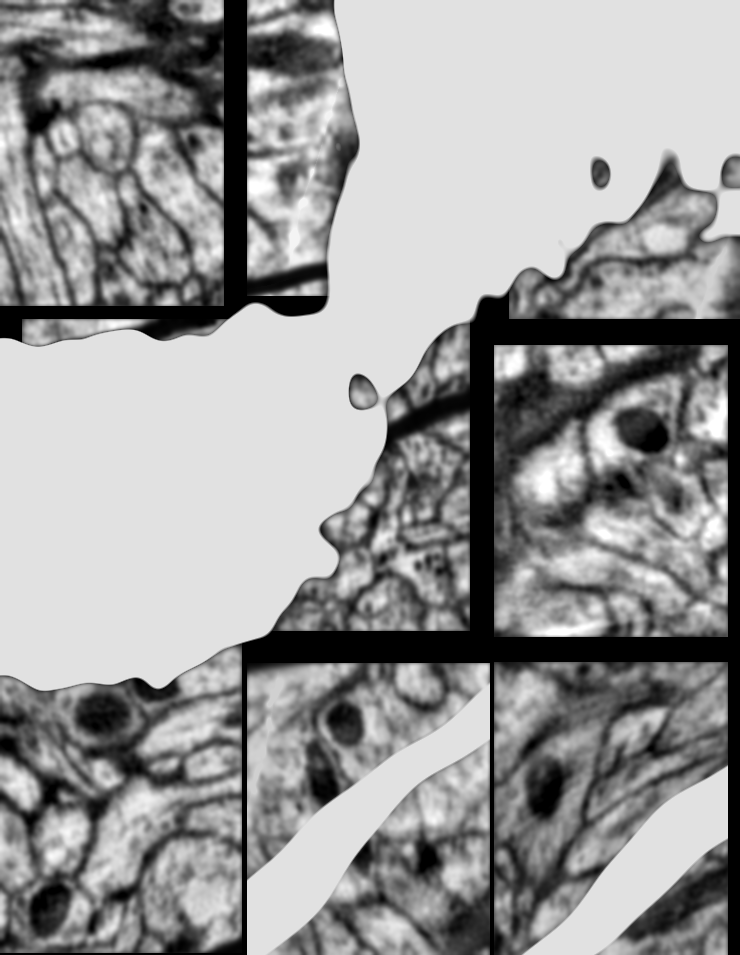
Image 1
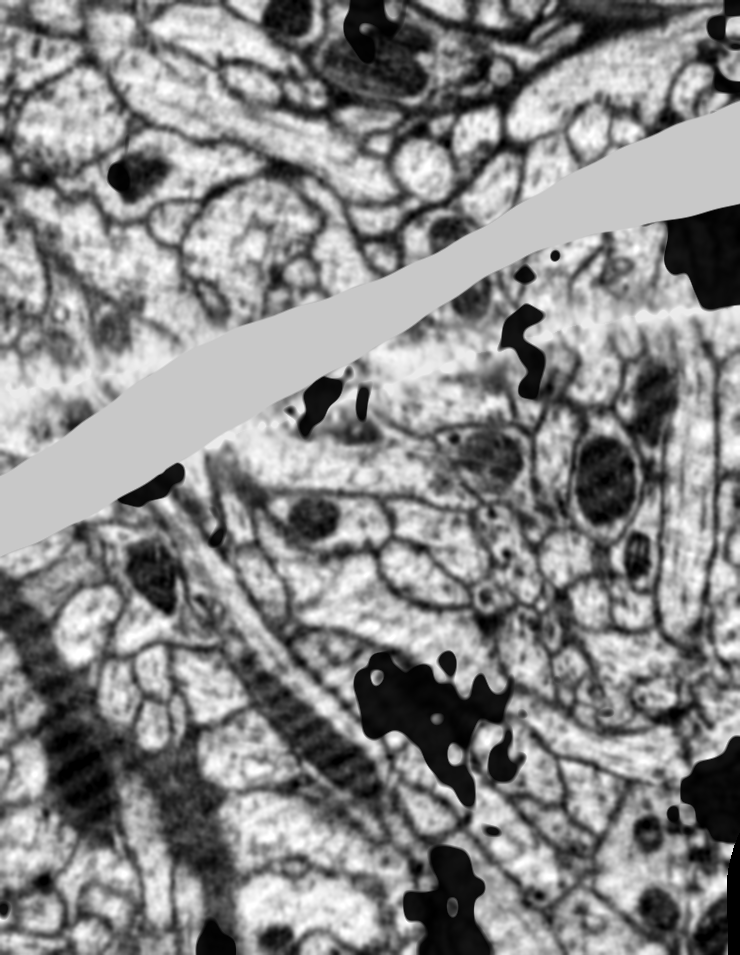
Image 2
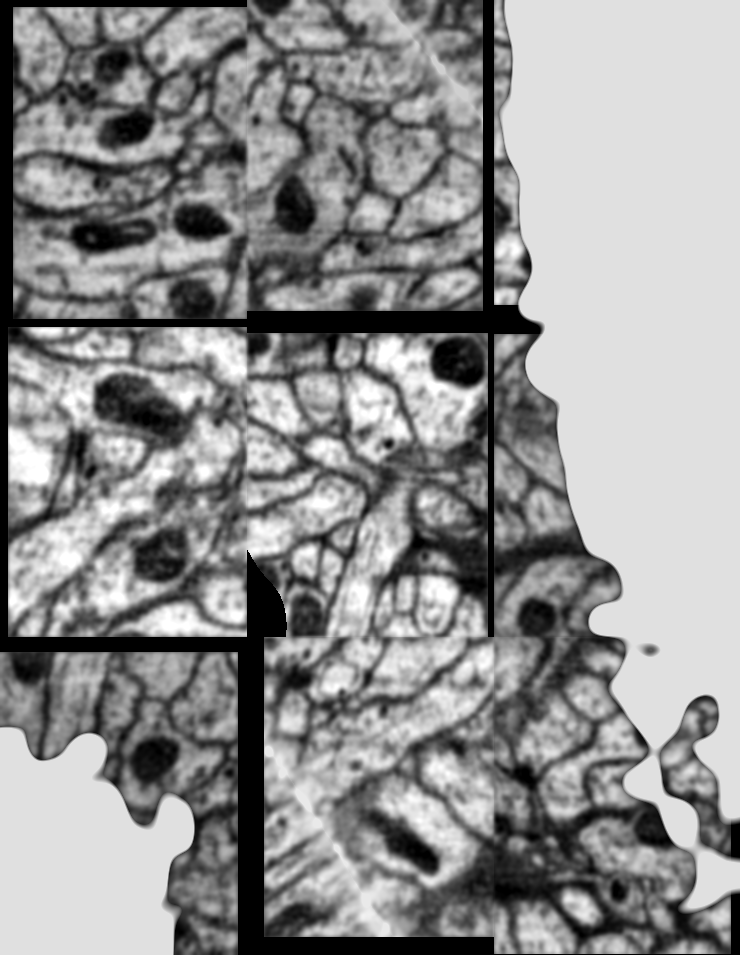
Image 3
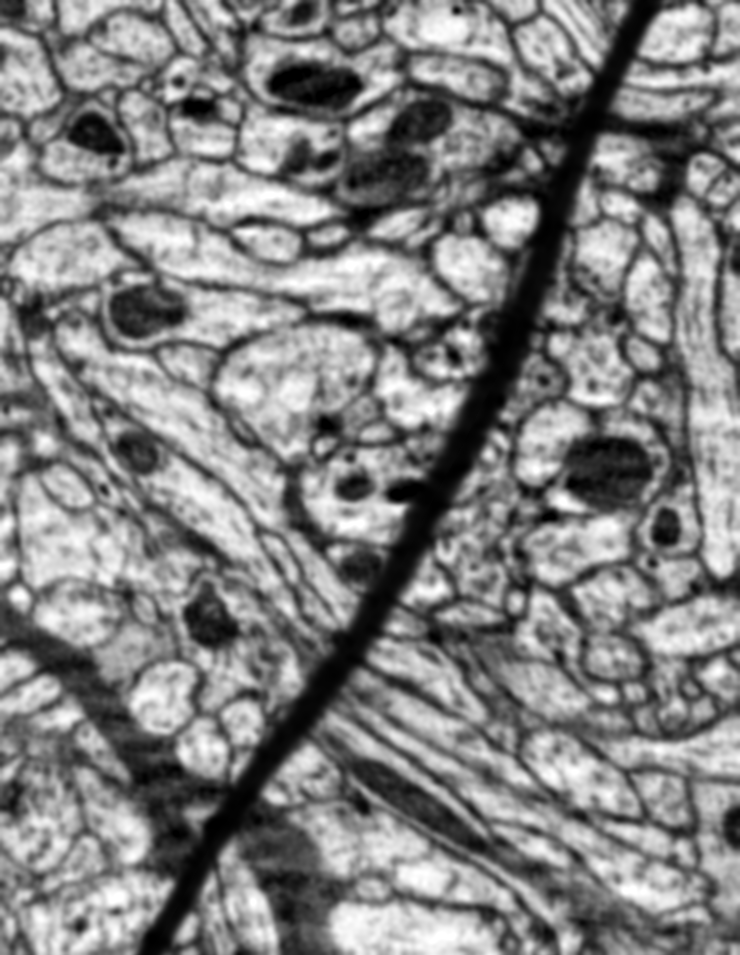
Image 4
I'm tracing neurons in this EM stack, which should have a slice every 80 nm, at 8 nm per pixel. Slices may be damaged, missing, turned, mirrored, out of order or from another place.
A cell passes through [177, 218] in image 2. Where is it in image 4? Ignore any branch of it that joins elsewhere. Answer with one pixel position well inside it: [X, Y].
[189, 364]

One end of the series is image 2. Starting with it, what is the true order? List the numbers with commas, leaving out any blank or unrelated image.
2, 4, 1, 3

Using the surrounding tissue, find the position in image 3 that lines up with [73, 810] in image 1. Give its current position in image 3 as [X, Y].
[633, 940]

